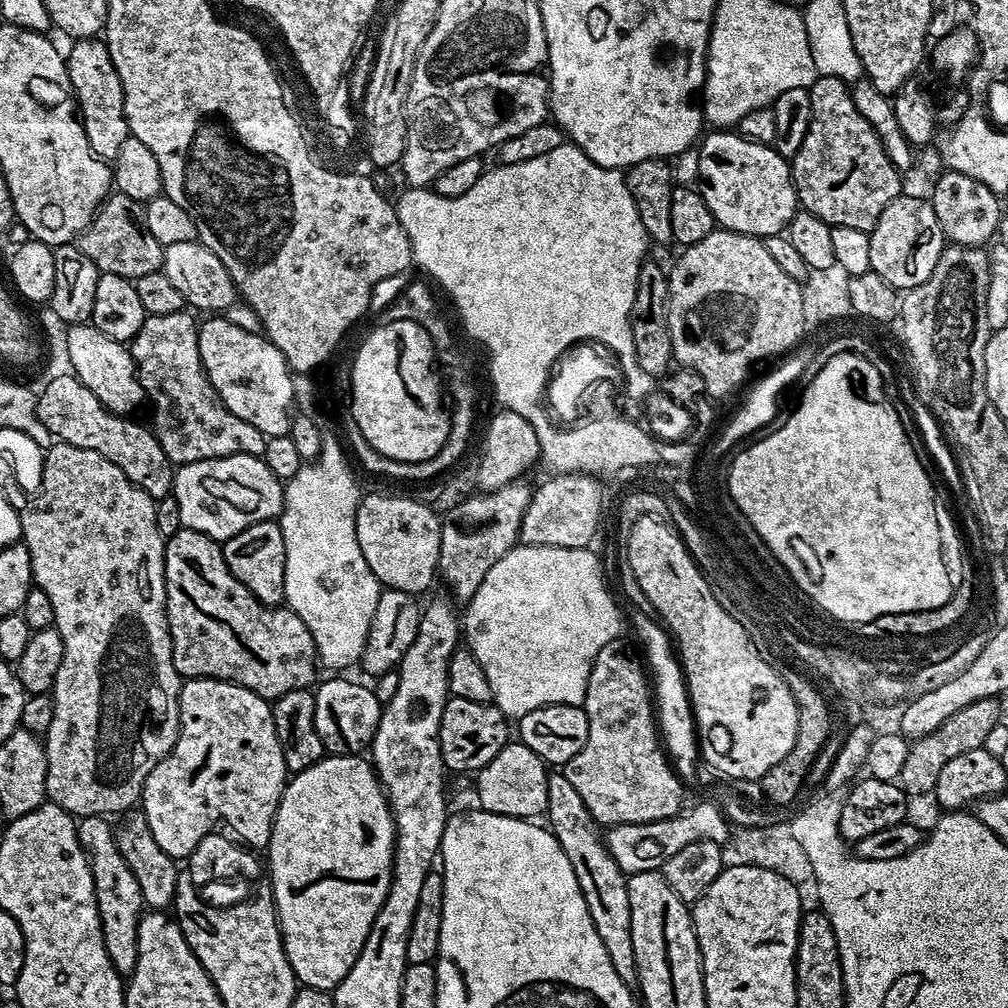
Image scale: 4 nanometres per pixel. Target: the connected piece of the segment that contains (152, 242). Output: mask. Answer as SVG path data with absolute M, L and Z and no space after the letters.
M119 194L109 195L100 205L88 229L80 233L78 246L94 262L97 273L118 274L133 282L142 278L142 274L154 274L164 267L165 245L150 234L144 221L144 204Z

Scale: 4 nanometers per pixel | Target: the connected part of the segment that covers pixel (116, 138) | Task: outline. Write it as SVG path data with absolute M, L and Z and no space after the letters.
M103 39L78 40L66 52L68 77L72 83L72 94L78 105L78 115L84 126L84 133L90 142L90 150L105 162L116 159L122 142L129 136L128 119L124 113L124 91L114 70L114 62Z

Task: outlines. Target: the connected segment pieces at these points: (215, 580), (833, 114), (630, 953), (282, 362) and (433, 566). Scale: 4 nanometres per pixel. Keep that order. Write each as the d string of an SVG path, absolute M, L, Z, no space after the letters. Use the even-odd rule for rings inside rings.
M180 527L166 540L164 558L183 561L189 569L202 574L204 584L192 580L192 584L196 584L192 592L196 592L196 600L200 600L208 612L216 612L216 616L224 616L228 624L236 624L236 632L248 640L248 648L252 648L252 664L258 664L260 672L247 672L247 677L251 682L260 680L258 692L264 699L274 702L282 694L290 694L290 690L311 689L317 683L318 657L306 622L302 622L302 618L287 606L263 604L228 569L223 547L208 537L204 530Z
M817 75L810 89L810 110L810 130L806 134L804 147L790 160L792 182L796 185L796 199L802 202L807 211L822 217L830 225L854 226L854 230L869 233L878 222L882 210L886 210L886 206L890 206L890 202L894 202L897 196L901 195L901 173L887 157L886 150L880 144L870 122L854 106L847 83L838 78ZM808 184L816 184L816 192L810 193L809 196Z
M552 770L548 773L548 807L546 809L547 827L556 841L562 846L566 858L570 858L570 866L574 866L574 878L582 890L582 898L586 898L586 910L590 910L590 922L594 922L594 930L598 930L600 944L606 946L608 961L615 979L630 989L637 987L636 959L634 958L634 938L630 934L630 894L628 893L628 876L620 869L618 862L610 854L602 828L596 825L597 817L593 815L586 802L582 802L582 794L570 786L570 778L566 778L563 770Z
M208 318L208 321L201 323L199 325L198 331L200 333L200 337L198 338L198 346L200 347L200 361L202 362L202 366L204 367L204 372L208 376L208 380L214 386L214 390L219 394L220 401L224 403L224 407L226 409L227 415L229 417L235 418L241 425L247 426L249 424L250 427L253 428L256 432L261 432L261 437L267 438L270 436L286 436L289 435L292 431L292 422L294 419L294 387L291 385L291 378L293 375L293 371L288 367L288 363L286 362L286 358L282 354L282 350L279 348L277 344L273 344L271 340L268 339L267 336L258 333L251 333L249 330L242 330L241 326L236 326L231 323L227 318L221 318L221 320L216 320L220 318Z
M365 495L356 507L358 546L384 588L421 594L431 586L440 567L440 526L435 509L408 496Z

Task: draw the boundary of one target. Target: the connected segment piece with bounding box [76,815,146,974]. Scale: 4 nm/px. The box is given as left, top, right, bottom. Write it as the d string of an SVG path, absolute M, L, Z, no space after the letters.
M87 815L77 823L76 833L90 857L106 954L110 954L110 962L117 972L130 974L138 962L138 926L146 905L142 890L138 890L138 878L134 878L134 870L126 866L126 858L122 858L118 850L116 832L106 821L103 815Z

